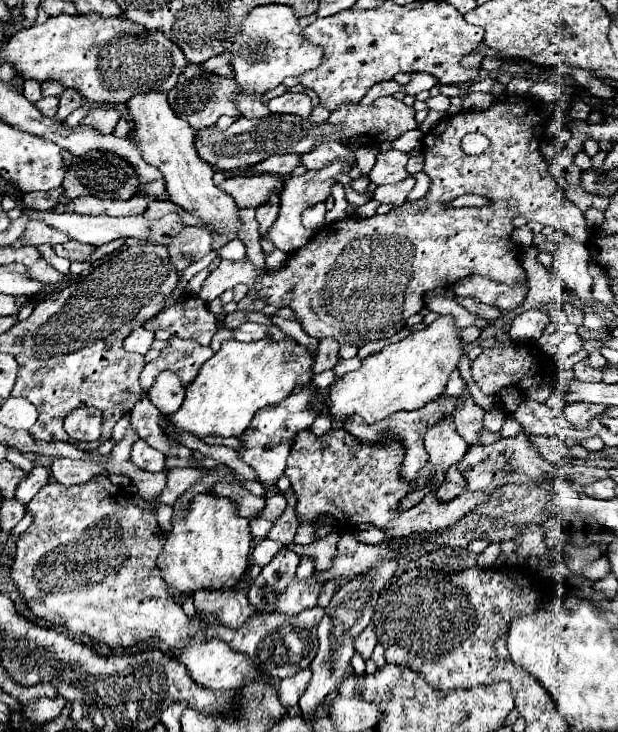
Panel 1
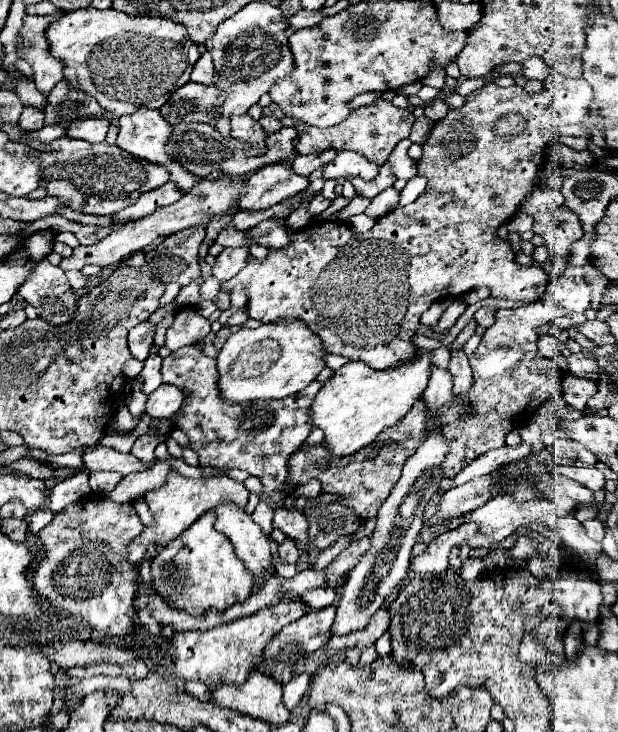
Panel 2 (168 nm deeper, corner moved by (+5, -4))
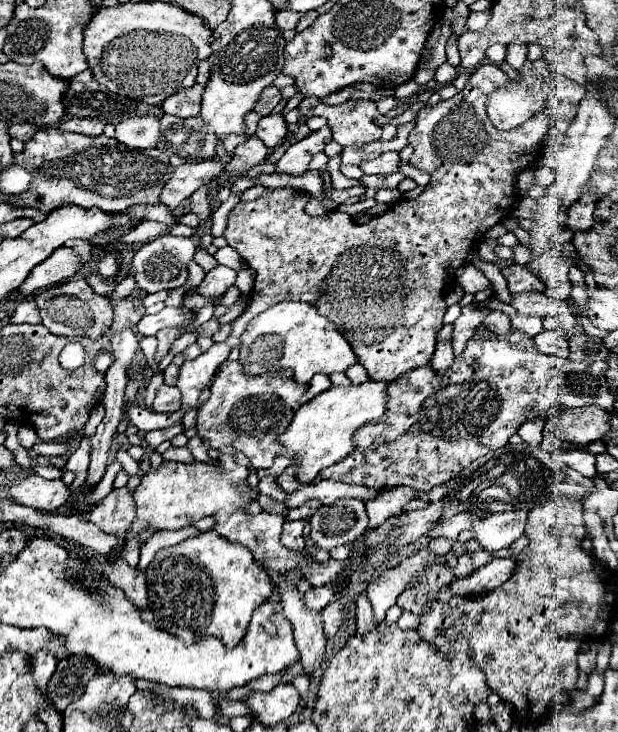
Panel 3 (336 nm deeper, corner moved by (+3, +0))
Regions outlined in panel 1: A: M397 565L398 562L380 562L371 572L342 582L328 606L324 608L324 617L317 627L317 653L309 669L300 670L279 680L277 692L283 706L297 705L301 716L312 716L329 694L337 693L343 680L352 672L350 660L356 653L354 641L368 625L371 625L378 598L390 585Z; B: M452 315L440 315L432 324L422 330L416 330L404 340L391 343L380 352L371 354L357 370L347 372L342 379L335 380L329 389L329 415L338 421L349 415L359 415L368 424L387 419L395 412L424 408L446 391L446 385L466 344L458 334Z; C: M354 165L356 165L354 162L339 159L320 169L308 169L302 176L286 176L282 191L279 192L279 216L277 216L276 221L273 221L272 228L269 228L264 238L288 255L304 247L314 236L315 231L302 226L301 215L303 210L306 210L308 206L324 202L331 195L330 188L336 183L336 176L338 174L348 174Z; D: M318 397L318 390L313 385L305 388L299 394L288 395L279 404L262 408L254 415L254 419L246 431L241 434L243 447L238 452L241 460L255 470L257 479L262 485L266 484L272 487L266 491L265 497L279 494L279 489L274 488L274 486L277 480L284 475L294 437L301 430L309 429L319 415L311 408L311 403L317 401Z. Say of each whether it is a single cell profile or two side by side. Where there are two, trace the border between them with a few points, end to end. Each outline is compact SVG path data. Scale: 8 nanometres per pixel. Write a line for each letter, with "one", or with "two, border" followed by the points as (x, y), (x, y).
A: two, border (309, 668), (311, 675), (298, 698), (297, 705)
B: one
C: one
D: one

